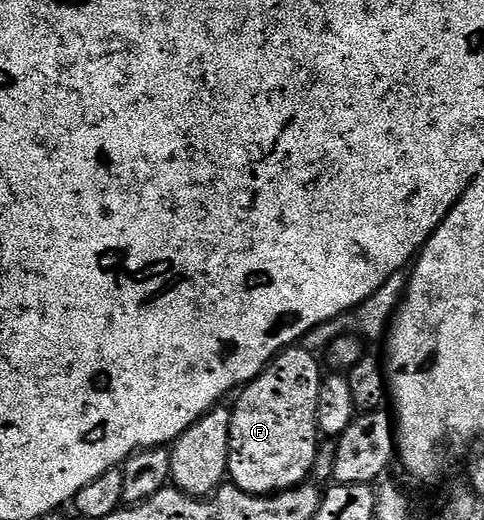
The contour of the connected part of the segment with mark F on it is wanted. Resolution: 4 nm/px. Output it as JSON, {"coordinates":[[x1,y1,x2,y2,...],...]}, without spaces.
{"coordinates":[[292,345,283,348,258,377,243,385,230,419,227,473,232,484,248,494,271,496,280,491,292,490,306,480,303,478,314,469,315,458,319,455,321,434,318,403,323,378,318,359,303,345]]}

